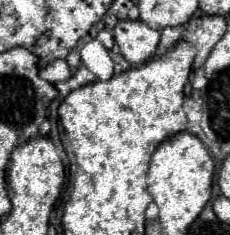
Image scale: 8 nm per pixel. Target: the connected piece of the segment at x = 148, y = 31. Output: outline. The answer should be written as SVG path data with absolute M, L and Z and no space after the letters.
M119 19L113 27L113 37L119 45L119 53L125 59L143 63L147 57L153 55L159 41L159 31L143 19Z

